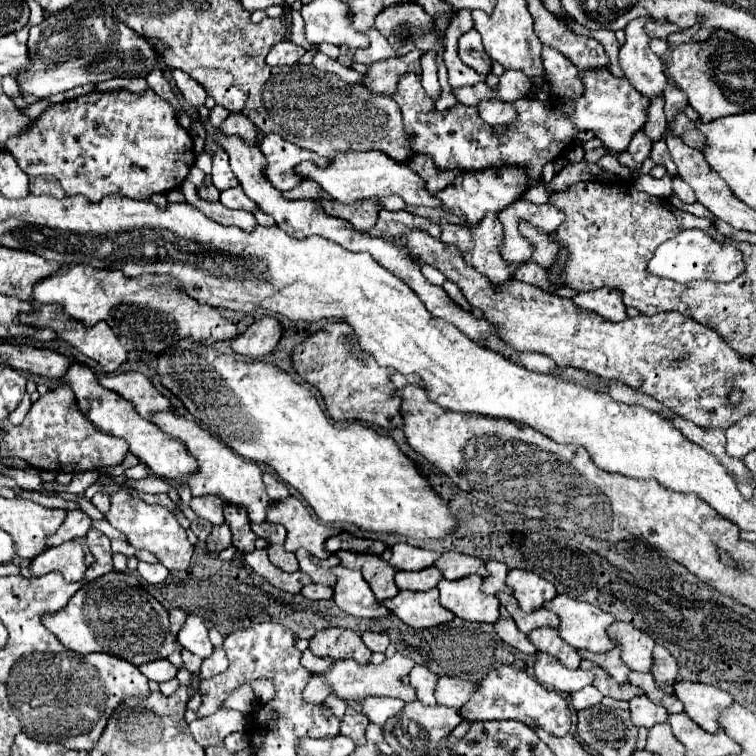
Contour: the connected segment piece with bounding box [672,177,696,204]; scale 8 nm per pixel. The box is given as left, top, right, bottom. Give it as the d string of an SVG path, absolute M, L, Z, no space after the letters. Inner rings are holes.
M675 177L672 179L673 191L678 198L682 198L684 202L688 202L688 204L692 204L692 202L696 202L696 196L692 194L692 188L686 184L686 182L682 182L681 178Z

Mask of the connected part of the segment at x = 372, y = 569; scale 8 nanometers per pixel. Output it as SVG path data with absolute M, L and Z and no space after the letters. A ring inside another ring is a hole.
M340 550L336 554L340 558L340 562L346 568L354 568L360 570L364 580L370 584L376 600L386 600L398 594L398 588L394 584L394 574L396 568L392 564L388 564L386 560L382 560L376 554L356 554L356 552L348 552L348 550Z

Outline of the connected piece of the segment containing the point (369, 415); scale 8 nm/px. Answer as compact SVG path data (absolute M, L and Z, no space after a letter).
M338 322L328 324L324 330L312 334L292 352L292 364L298 374L316 386L326 402L326 410L332 420L358 420L366 424L376 424L380 428L398 428L404 424L398 394L408 384L422 384L420 378L402 376L398 370L382 368L372 358L372 354L360 350L358 340L354 338L352 326Z

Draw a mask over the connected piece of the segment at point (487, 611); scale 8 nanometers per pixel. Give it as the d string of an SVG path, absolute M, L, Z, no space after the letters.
M470 576L464 580L440 580L440 604L462 620L470 622L496 622L500 618L500 602L480 590L482 578Z

